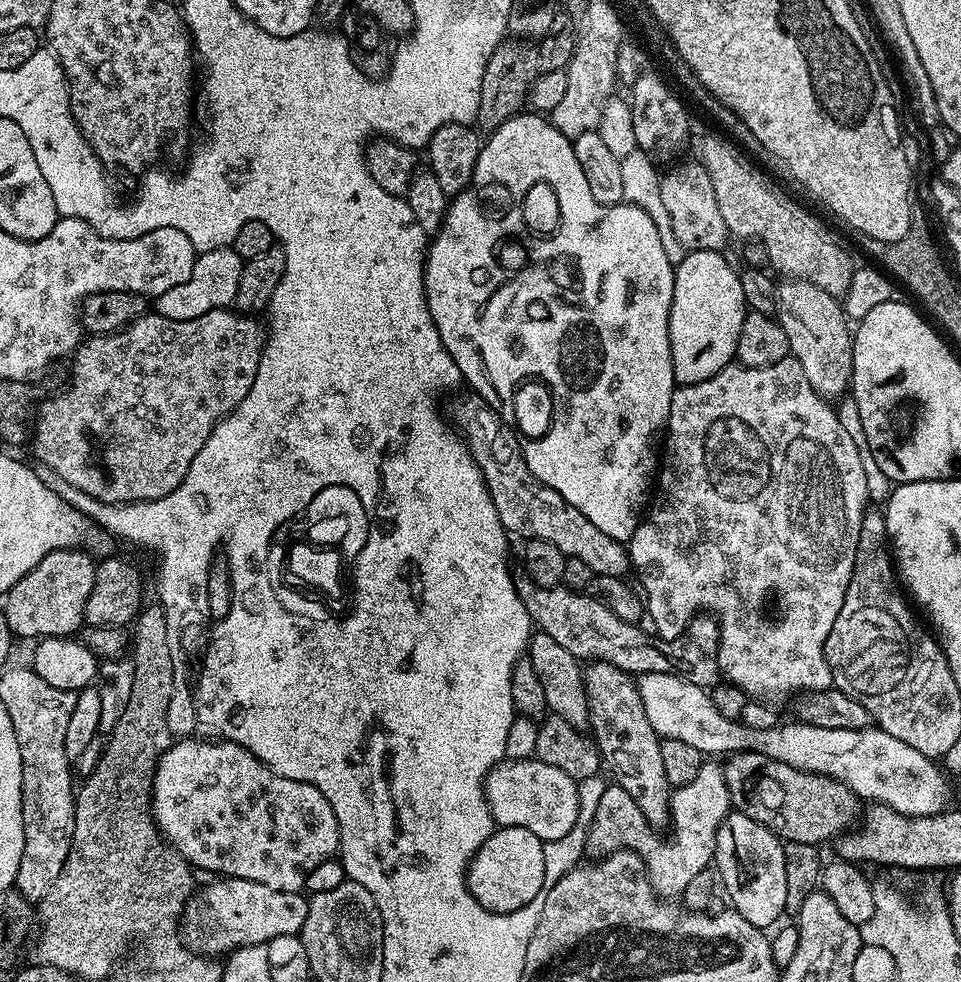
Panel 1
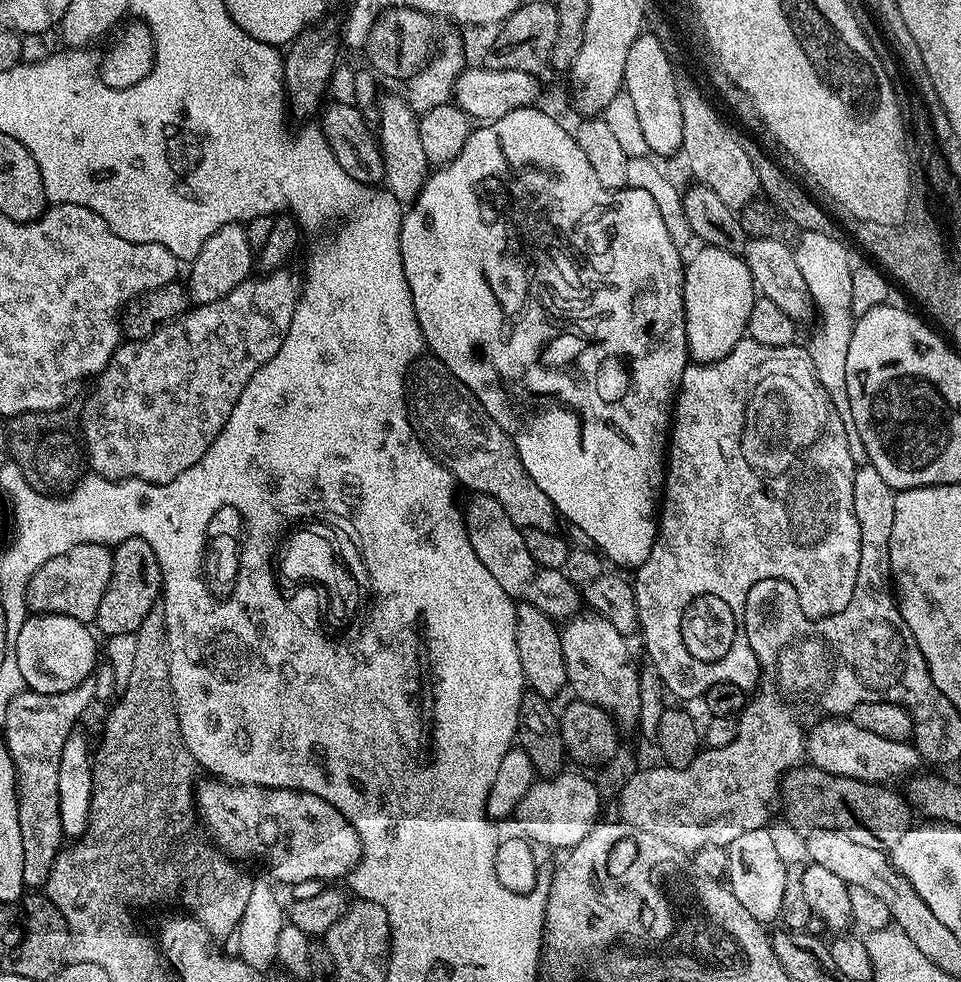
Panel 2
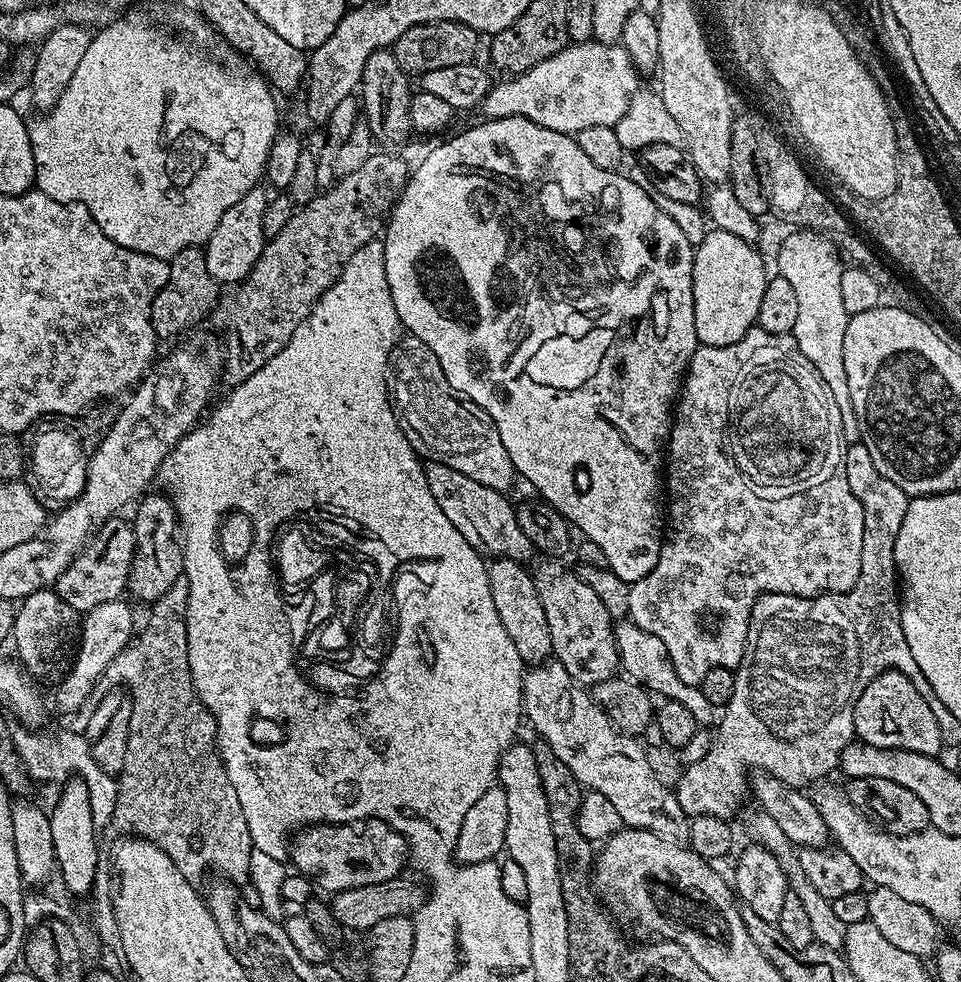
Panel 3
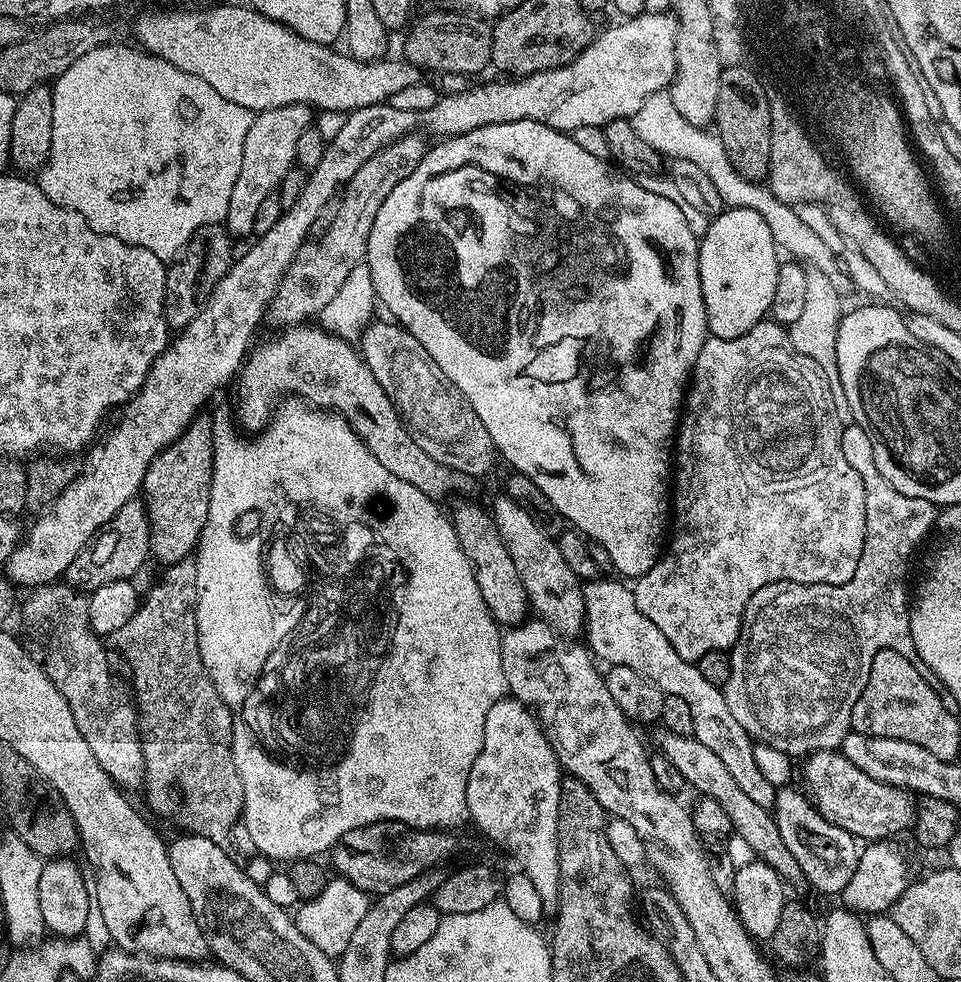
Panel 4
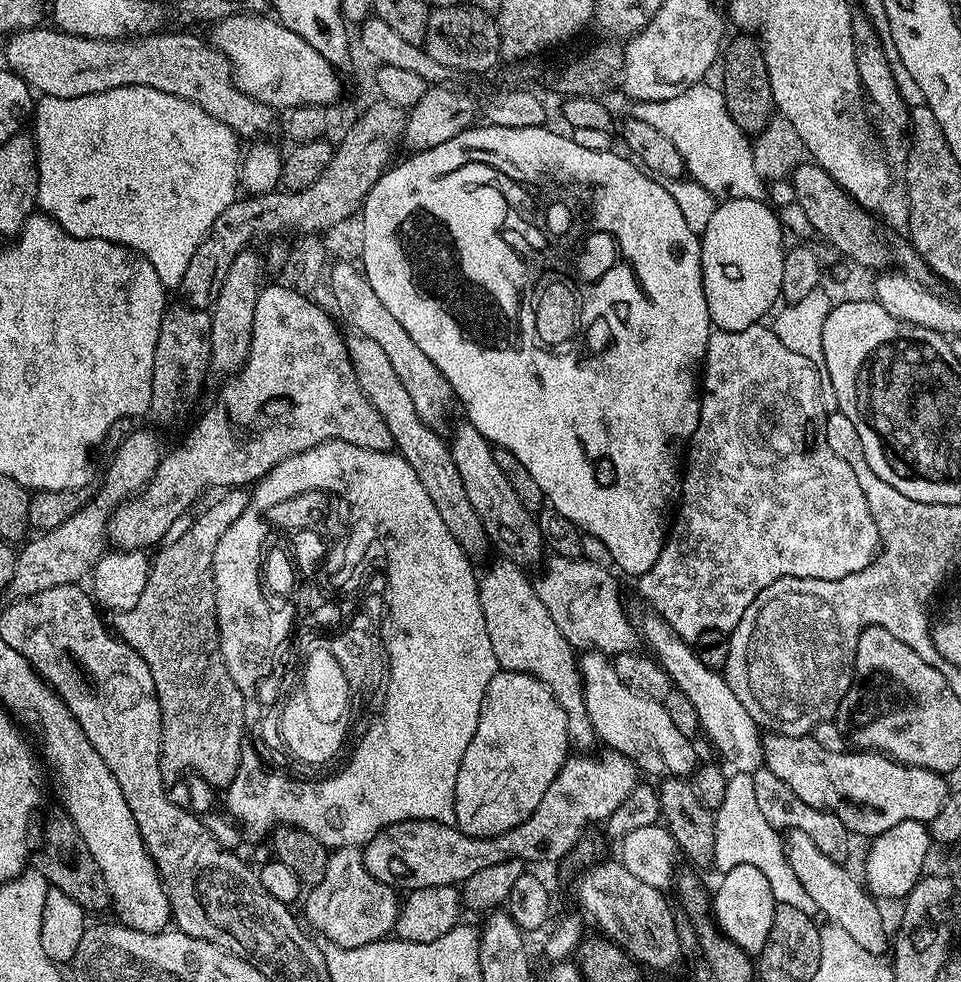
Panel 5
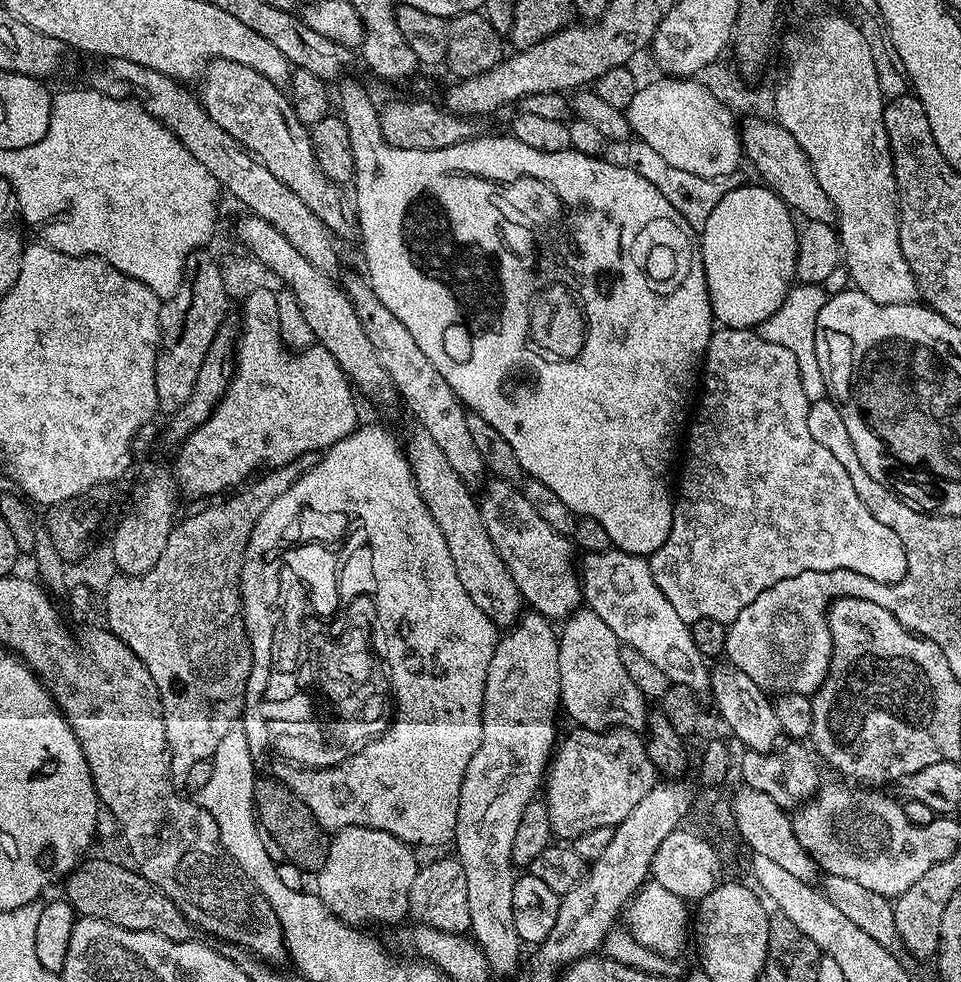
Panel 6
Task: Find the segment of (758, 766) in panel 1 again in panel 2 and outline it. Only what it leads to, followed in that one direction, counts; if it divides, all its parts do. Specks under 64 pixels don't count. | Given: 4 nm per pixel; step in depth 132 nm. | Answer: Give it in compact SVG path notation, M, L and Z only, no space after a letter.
M797 766L780 781L778 804L784 807L784 820L792 828L844 832L861 846L891 853L892 848L902 842L902 834L914 824L909 801L905 797L903 800L892 788L895 787L830 774L821 768Z

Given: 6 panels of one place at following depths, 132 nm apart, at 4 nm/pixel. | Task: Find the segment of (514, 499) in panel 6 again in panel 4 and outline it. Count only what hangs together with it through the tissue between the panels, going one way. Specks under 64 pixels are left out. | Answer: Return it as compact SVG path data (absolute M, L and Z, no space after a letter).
M612 578L589 580L582 588L584 592L584 631L582 636L586 641L588 651L597 661L605 660L605 665L617 664L618 666L630 666L630 670L638 670L638 674L642 674L642 678L654 682L654 686L658 686L658 690L662 690L665 696L677 696L685 700L686 706L690 706L690 715L694 717L696 740L702 742L702 746L707 746L722 761L726 766L726 771L734 778L734 782L738 782L738 787L751 800L758 802L758 806L771 809L776 802L776 788L770 782L766 782L766 778L762 778L762 770L758 770L758 762L754 762L754 741L746 730L742 730L742 726L738 726L734 714L730 714L730 706L726 702L722 689L714 686L711 682L706 682L706 678L702 678L702 673L697 670L695 663L682 659L678 650L674 650L674 646L670 646L670 642L666 642L666 634L662 634L662 630L658 630L658 626L654 626L654 622L650 622L650 618L646 618L646 614L642 614L642 610L638 610L635 591L629 585L627 588L626 585L619 584L619 582L624 583L619 579L616 579L617 581L608 579Z

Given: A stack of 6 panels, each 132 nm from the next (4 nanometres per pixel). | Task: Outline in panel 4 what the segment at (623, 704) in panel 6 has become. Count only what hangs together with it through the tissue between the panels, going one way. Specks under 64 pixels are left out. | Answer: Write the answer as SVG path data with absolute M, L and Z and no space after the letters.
M661 735L659 751L668 759L668 766L673 767L684 779L685 785L690 789L697 788L700 796L709 796L722 806L729 815L729 822L735 835L744 838L755 855L764 863L772 867L785 881L799 881L801 879L798 862L794 862L794 854L786 850L786 842L782 842L782 834L778 834L773 813L769 809L758 806L748 797L738 782L734 782L732 775L726 771L726 766L719 760L707 746L702 746L695 736Z

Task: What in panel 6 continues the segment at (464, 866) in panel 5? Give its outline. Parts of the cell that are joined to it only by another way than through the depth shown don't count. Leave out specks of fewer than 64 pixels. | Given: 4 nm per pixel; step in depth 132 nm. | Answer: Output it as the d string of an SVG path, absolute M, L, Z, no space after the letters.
M576 726L571 730L573 732L565 740L563 737L551 761L550 769L546 774L546 791L542 796L544 803L548 806L552 835L560 842L573 842L580 835L599 827L615 828L658 783L658 773L654 762L650 762L647 743L641 737L639 740L636 737L639 735L633 729L610 728L595 732L589 728Z

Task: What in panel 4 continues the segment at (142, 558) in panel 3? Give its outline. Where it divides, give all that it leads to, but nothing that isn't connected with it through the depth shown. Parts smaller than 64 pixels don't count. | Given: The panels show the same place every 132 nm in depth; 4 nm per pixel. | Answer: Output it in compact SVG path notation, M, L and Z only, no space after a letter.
M204 414L197 415L196 419L190 421L184 428L184 433L170 446L166 446L150 462L146 470L144 487L142 489L142 499L145 508L148 509L148 525L150 526L150 546L152 547L151 555L159 561L161 565L167 566L177 564L180 560L187 560L195 553L196 545L200 543L200 532L206 526L206 518L210 514L210 482L212 481L212 463L214 462L214 446L212 445L212 420L204 417Z

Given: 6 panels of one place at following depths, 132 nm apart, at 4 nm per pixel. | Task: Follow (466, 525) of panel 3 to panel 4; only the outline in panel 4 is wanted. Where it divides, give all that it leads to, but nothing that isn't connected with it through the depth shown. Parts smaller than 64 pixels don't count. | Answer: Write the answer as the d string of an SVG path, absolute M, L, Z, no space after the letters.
M316 324L291 325L283 329L277 338L259 342L249 351L236 378L237 423L255 434L265 425L281 400L295 396L321 410L335 411L362 438L365 449L402 482L418 486L422 494L437 502L451 492L472 494L477 481L458 470L443 468L406 430L400 413L388 396L387 387L364 364L359 351L341 336L325 332Z

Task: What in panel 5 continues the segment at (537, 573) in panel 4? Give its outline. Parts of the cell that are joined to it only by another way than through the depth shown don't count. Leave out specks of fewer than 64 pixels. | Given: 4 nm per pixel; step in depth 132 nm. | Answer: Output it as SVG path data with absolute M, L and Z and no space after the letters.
M461 422L450 435L450 447L462 486L466 486L470 506L474 506L474 514L482 518L489 545L497 548L501 557L521 566L529 566L540 555L543 557L546 549L537 517L528 512L522 502L518 502L518 494L514 494L510 482L506 482L506 474L502 474L498 462L494 462L493 445L489 444L488 439L474 425Z

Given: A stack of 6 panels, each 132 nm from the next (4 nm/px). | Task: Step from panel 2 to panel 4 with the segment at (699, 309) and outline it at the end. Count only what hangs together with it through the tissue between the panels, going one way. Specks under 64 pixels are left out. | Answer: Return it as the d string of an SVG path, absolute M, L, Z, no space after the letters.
M725 207L724 211L711 217L706 234L699 237L698 243L702 298L709 333L718 338L742 338L742 334L754 330L754 326L758 326L758 322L771 313L774 290L778 287L778 270L782 260L776 257L778 249L770 234L770 226L762 222L758 210Z

